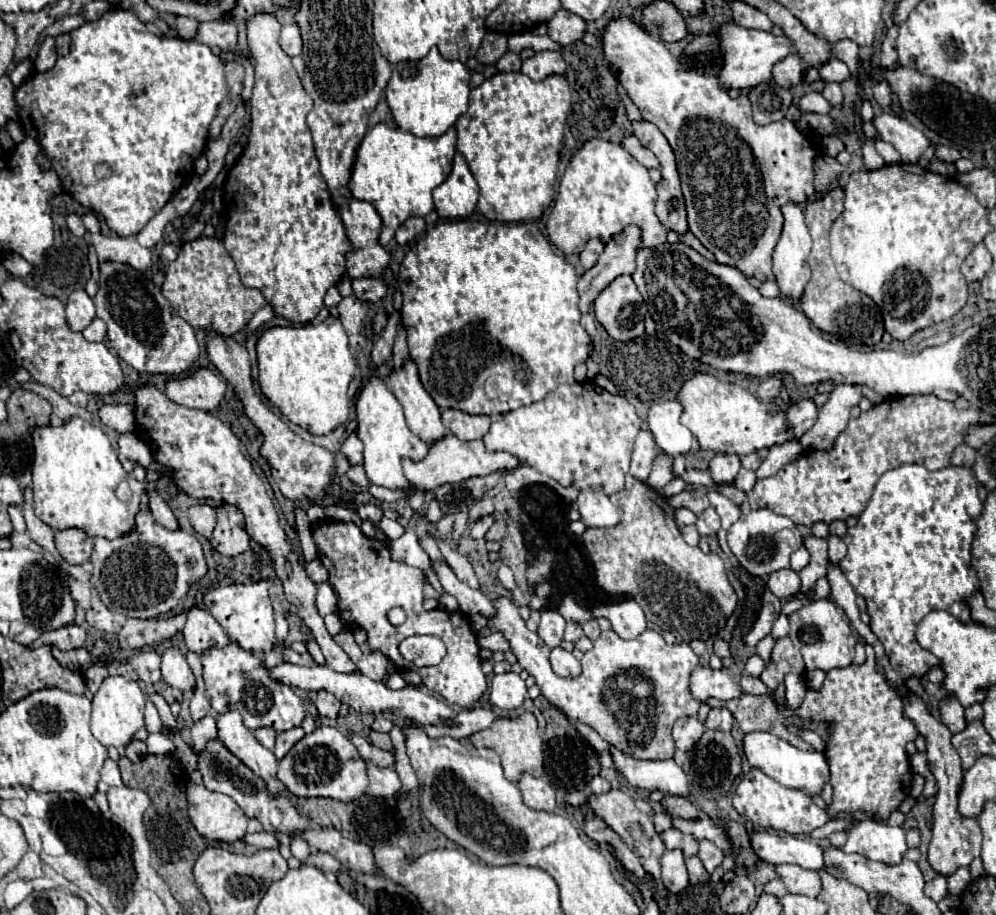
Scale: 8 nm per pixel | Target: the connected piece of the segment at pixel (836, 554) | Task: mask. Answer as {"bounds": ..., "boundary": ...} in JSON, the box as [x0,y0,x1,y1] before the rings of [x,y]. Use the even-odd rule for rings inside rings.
{"bounds":[828,537,846,565],"boundary":[[[828,537],[828,543],[830,543],[830,549],[828,549],[830,563],[838,565],[846,555],[846,545],[844,545],[844,541],[840,537]]]}

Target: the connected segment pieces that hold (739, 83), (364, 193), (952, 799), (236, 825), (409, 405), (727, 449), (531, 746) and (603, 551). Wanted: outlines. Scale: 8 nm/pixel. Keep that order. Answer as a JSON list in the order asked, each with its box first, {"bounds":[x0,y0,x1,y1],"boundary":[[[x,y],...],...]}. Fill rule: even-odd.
[{"bounds":[716,23,792,91],"boundary":[[[734,23],[720,25],[716,29],[716,35],[720,39],[720,51],[722,51],[722,59],[724,59],[724,65],[718,73],[718,83],[724,91],[730,91],[732,87],[734,89],[746,89],[746,87],[752,89],[760,83],[768,83],[774,63],[784,59],[788,53],[792,53],[792,43],[788,37],[784,37],[784,35],[776,37],[774,33],[744,29]]]},{"bounds":[348,123,456,247],"boundary":[[[378,123],[368,129],[364,139],[356,149],[356,159],[352,165],[352,175],[348,181],[348,189],[354,199],[368,201],[376,207],[382,219],[380,245],[386,247],[396,229],[408,217],[426,217],[432,205],[432,189],[438,187],[452,169],[452,157],[456,153],[456,131],[450,129],[442,137],[414,137],[412,133],[392,129],[386,123]]]},{"bounds":[892,687,980,877],"boundary":[[[892,687],[898,697],[902,699],[904,705],[904,717],[908,717],[916,731],[926,739],[926,757],[928,757],[928,767],[936,779],[938,785],[938,793],[936,793],[936,803],[934,803],[934,825],[932,825],[932,841],[928,847],[928,863],[932,865],[932,869],[944,877],[950,877],[958,867],[968,867],[972,863],[974,857],[980,855],[980,827],[976,819],[968,819],[962,817],[958,811],[958,793],[962,787],[962,777],[964,771],[960,767],[960,757],[956,753],[956,749],[950,743],[950,729],[946,725],[942,725],[926,707],[924,699],[912,691],[906,691],[904,695],[900,693],[900,689]]]},{"bounds":[186,771,248,843],"boundary":[[[194,771],[190,775],[186,795],[188,795],[188,817],[200,835],[208,837],[210,841],[224,841],[224,843],[234,843],[246,835],[248,817],[242,813],[242,809],[228,795],[214,793],[214,791],[206,789],[198,771]]]},{"bounds":[388,361,446,445],"boundary":[[[408,361],[400,371],[392,371],[388,387],[402,403],[406,423],[412,433],[416,433],[426,445],[432,445],[446,437],[446,429],[440,421],[440,409],[424,391],[418,379],[418,369],[412,361]]]},{"bounds":[676,373,792,455],"boundary":[[[696,373],[686,379],[676,393],[678,403],[684,407],[680,423],[686,425],[698,439],[704,451],[726,453],[726,455],[748,455],[762,447],[790,441],[792,435],[784,425],[784,411],[774,403],[762,403],[746,389],[720,381],[710,373]]]},{"bounds":[467,713,544,783],"boundary":[[[524,713],[524,717],[518,717],[518,719],[496,719],[488,729],[484,729],[480,733],[474,733],[467,740],[470,742],[470,744],[467,744],[469,747],[494,749],[502,759],[504,775],[512,783],[518,783],[522,773],[530,773],[534,777],[540,777],[542,771],[544,771],[544,767],[542,767],[542,763],[544,763],[542,737],[538,735],[536,717],[530,715],[530,713]]]},{"bounds":[582,475,736,641],"boundary":[[[626,475],[626,487],[618,493],[620,523],[612,529],[586,529],[582,539],[588,549],[588,557],[596,571],[598,585],[612,595],[630,595],[644,609],[646,619],[656,627],[682,637],[684,641],[708,641],[712,639],[728,621],[736,609],[736,593],[728,581],[724,561],[718,553],[704,553],[698,547],[690,547],[674,521],[674,509],[668,505],[666,497],[654,491],[650,485]]]}]

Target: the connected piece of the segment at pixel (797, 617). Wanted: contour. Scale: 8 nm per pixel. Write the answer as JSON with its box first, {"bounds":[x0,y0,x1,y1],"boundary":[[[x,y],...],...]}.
{"bounds":[790,599,858,671],"boundary":[[[820,599],[814,601],[800,611],[790,615],[790,637],[792,643],[798,647],[798,651],[804,657],[806,669],[822,669],[830,671],[836,667],[848,667],[854,659],[854,645],[858,643],[858,635],[852,631],[846,615],[830,601]]]}

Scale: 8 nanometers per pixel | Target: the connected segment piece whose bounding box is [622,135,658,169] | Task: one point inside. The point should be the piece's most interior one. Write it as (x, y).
(644, 156)

